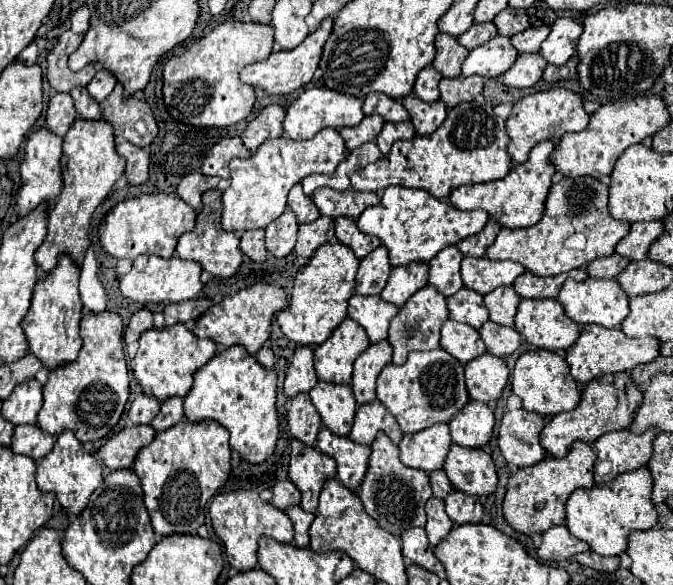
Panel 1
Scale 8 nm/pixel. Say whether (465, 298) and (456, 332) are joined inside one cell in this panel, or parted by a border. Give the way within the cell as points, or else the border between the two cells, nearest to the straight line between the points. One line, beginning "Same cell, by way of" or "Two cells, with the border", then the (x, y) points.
Two cells, with the border (449, 318), (453, 319), (454, 321), (458, 321), (458, 323), (465, 323), (466, 325), (470, 325), (470, 327), (479, 330)

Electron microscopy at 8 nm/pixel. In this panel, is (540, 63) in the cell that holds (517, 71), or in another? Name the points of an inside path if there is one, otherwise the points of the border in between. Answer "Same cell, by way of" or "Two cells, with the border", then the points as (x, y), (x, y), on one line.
Same cell, by way of (527, 64)

